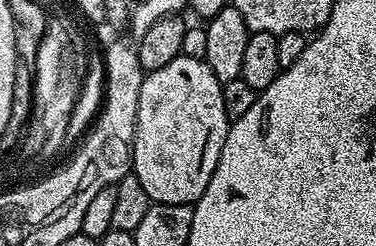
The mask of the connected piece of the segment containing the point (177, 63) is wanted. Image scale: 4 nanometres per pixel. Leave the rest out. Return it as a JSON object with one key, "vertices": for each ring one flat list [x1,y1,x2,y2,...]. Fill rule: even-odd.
{"vertices":[[181,55,175,57,170,63,166,63,166,67,162,67,153,73,148,73,144,77,144,82,138,95,138,119,136,120,136,134,132,140,130,169,131,172,135,173,138,183,142,183,142,188,144,188,150,200,158,205,192,205,196,202,206,191,206,187,210,183,210,175,214,175,214,167,218,167,218,155,222,155,222,143,226,143,229,124,226,107,222,107,222,83,214,75,214,71,210,71,207,61,199,61,193,57]]}

